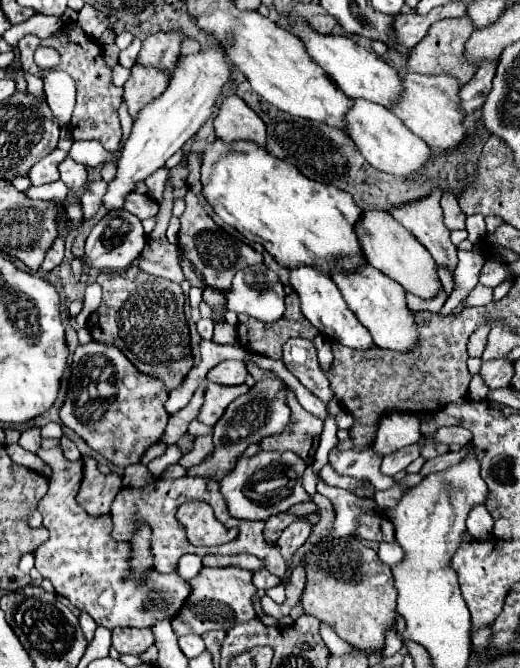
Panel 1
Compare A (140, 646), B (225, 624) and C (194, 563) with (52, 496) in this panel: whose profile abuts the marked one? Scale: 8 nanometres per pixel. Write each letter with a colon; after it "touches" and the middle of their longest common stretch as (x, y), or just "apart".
A: touches (131, 627)
B: touches (184, 602)
C: touches (181, 576)

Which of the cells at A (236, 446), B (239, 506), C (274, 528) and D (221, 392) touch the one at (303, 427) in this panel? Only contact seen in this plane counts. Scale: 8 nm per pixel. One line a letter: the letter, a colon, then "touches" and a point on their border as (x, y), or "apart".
A: touches (286, 424)
B: touches (286, 450)
C: apart
D: apart

